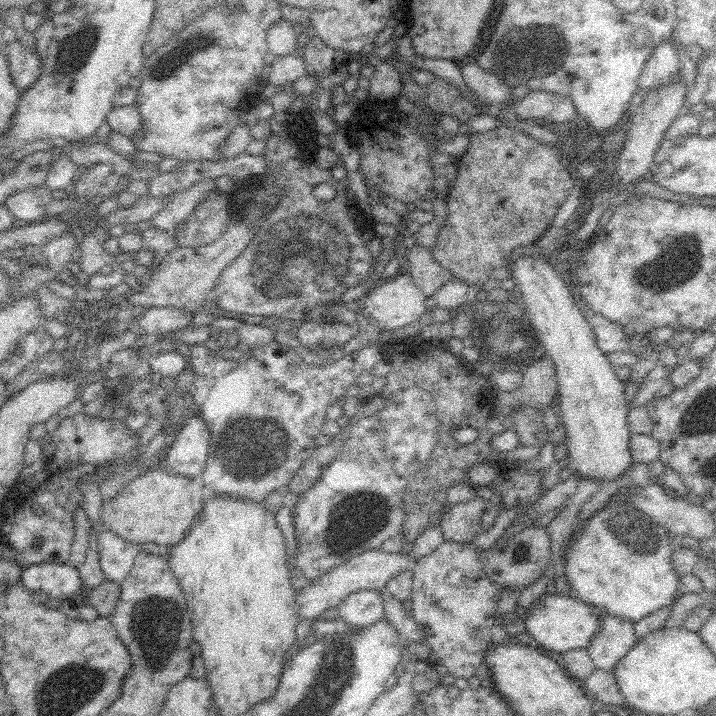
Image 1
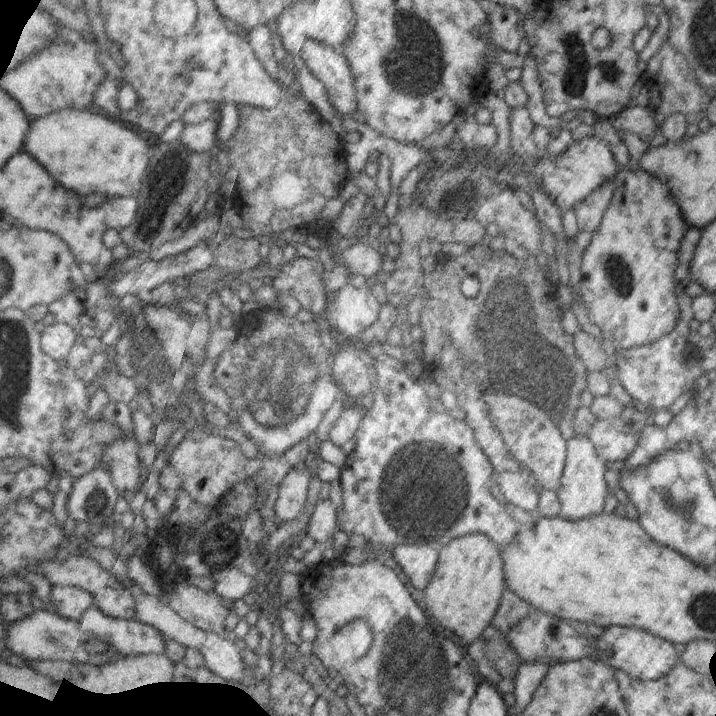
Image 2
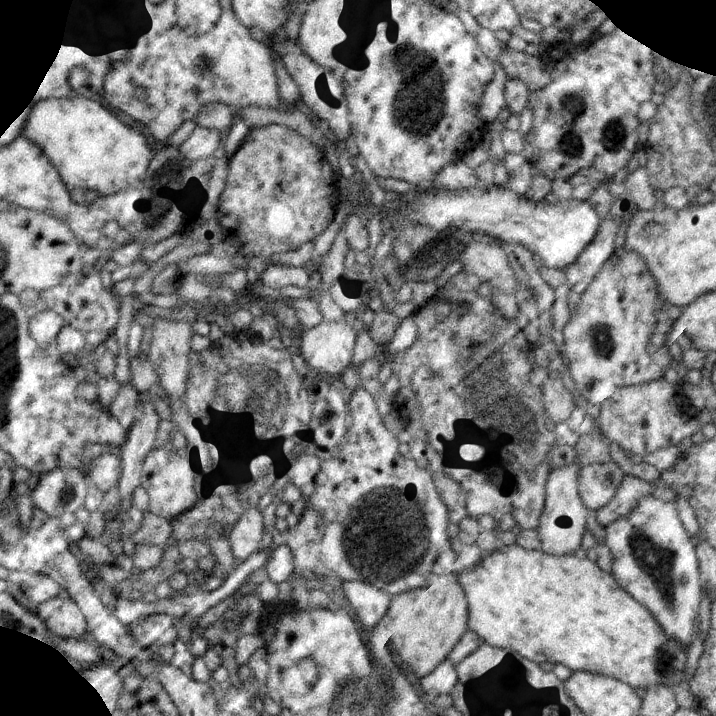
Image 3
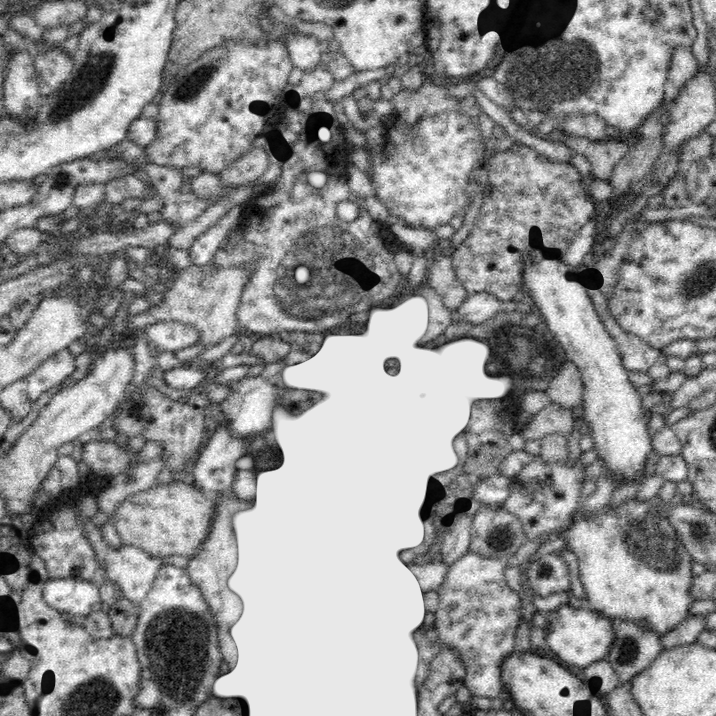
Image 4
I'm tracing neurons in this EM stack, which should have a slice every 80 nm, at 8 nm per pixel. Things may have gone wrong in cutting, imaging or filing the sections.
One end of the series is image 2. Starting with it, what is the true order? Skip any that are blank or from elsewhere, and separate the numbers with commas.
2, 3, 1, 4

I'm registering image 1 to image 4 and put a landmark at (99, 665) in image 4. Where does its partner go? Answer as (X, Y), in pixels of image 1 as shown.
(75, 649)

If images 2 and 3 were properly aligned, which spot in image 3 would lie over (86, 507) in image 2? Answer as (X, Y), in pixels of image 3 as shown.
(59, 494)

